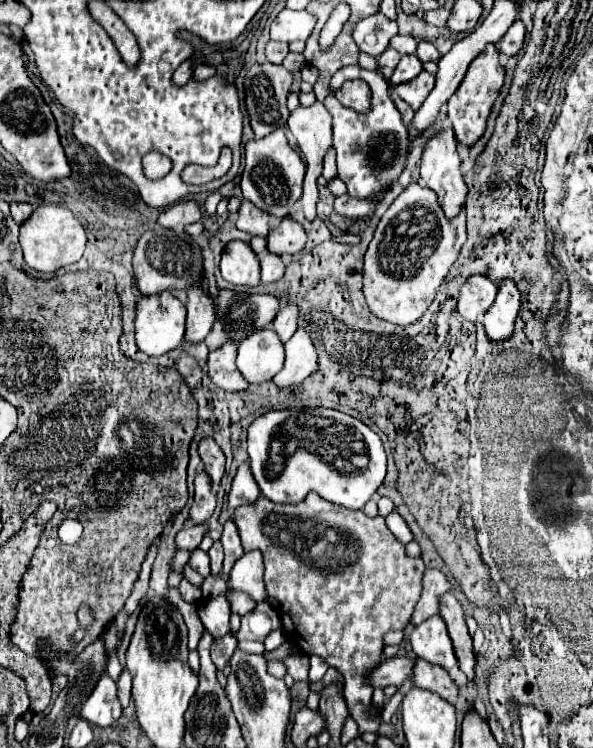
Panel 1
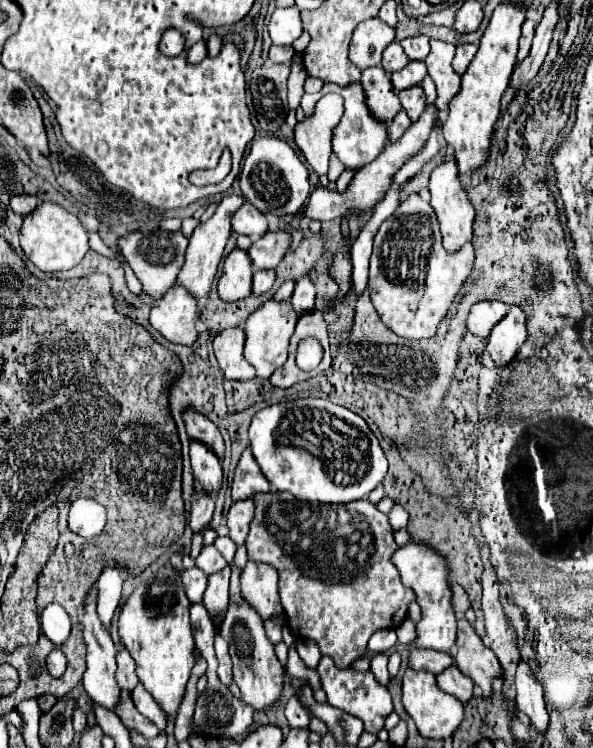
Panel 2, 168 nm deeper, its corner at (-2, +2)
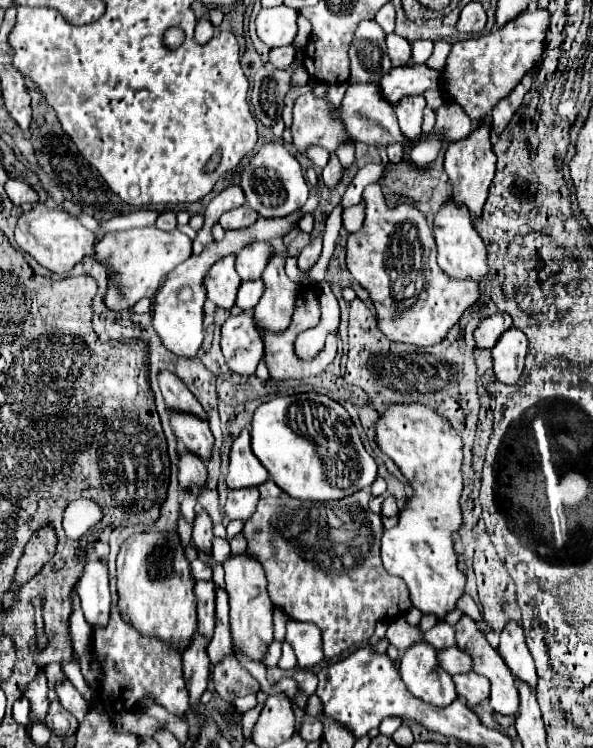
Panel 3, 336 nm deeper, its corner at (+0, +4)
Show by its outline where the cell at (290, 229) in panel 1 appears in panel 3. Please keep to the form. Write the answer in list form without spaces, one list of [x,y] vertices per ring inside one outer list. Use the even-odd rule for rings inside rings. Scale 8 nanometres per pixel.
[[[251,243],[245,247],[237,259],[235,259],[235,269],[243,281],[249,279],[259,279],[261,271],[265,269],[265,259],[273,255],[273,249],[267,243]]]

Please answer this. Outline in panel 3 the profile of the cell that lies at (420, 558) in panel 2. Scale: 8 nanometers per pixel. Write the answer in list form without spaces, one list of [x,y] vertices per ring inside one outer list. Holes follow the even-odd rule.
[[[397,403],[379,417],[375,443],[395,461],[413,487],[413,495],[399,511],[399,523],[383,531],[383,565],[389,575],[397,575],[407,583],[413,607],[443,619],[447,611],[455,609],[455,601],[465,589],[465,575],[457,569],[457,555],[453,551],[453,537],[463,525],[459,505],[463,491],[463,439],[449,419],[435,409],[423,403]]]

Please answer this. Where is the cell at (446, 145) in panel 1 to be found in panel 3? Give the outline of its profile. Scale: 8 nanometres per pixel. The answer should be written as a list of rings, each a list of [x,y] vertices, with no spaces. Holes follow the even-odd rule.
[[[447,201],[435,215],[433,233],[437,241],[437,263],[451,279],[473,279],[479,283],[489,273],[487,249],[479,233],[473,229],[469,211],[465,211],[465,207],[457,207],[453,201]]]

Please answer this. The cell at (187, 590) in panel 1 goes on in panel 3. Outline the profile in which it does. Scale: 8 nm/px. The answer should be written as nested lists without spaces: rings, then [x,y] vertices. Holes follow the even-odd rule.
[[[201,559],[191,561],[191,571],[193,571],[195,581],[209,581],[211,579],[211,567]]]

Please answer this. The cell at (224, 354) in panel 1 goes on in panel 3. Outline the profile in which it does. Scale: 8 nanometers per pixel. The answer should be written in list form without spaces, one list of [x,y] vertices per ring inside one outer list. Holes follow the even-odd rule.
[[[241,313],[237,317],[229,317],[221,327],[221,349],[225,355],[225,361],[231,371],[239,375],[253,375],[257,369],[257,363],[263,359],[263,343],[261,335],[257,333],[253,313]]]

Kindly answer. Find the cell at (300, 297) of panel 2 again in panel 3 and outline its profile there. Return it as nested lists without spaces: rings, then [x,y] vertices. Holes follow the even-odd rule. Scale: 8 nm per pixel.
[[[317,235],[317,237],[313,237],[309,241],[309,245],[299,255],[299,267],[301,267],[301,271],[309,271],[315,265],[315,261],[321,255],[321,249],[323,249],[323,237]]]

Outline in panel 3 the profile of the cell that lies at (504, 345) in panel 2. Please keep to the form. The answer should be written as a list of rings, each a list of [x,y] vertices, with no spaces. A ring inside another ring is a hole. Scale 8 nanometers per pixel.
[[[509,329],[493,347],[495,379],[505,385],[519,383],[525,367],[527,337],[519,329]]]

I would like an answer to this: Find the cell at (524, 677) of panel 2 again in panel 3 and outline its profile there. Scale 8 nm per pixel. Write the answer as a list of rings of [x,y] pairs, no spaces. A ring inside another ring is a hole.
[[[509,621],[503,631],[501,631],[501,643],[499,643],[499,653],[505,659],[507,667],[511,673],[529,683],[531,687],[537,687],[537,673],[535,673],[535,663],[533,657],[527,649],[523,627],[515,621]]]

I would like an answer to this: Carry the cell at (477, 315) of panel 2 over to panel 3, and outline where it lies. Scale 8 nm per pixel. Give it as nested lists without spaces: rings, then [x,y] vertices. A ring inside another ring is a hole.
[[[497,313],[493,317],[483,319],[483,323],[475,331],[475,341],[479,349],[493,349],[493,345],[499,341],[499,337],[511,329],[511,317],[507,313]]]

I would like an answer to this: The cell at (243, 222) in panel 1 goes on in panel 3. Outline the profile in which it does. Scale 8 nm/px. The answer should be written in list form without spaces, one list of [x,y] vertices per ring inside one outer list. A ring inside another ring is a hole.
[[[245,203],[237,209],[231,209],[231,211],[225,211],[219,219],[221,227],[223,229],[243,229],[243,227],[249,227],[253,225],[255,221],[259,219],[259,215]]]

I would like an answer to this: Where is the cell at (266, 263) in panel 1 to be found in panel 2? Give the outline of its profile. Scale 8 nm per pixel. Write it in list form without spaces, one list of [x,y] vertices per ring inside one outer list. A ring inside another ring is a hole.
[[[263,269],[263,271],[257,271],[253,275],[253,293],[255,295],[261,295],[261,293],[267,293],[271,289],[275,281],[275,269]]]

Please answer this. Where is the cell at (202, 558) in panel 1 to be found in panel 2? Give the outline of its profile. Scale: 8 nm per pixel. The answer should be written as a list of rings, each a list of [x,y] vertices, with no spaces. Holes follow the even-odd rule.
[[[207,545],[207,547],[201,549],[199,557],[195,559],[195,565],[209,575],[209,573],[223,569],[223,565],[227,565],[227,561],[221,557],[221,553],[213,545]]]

